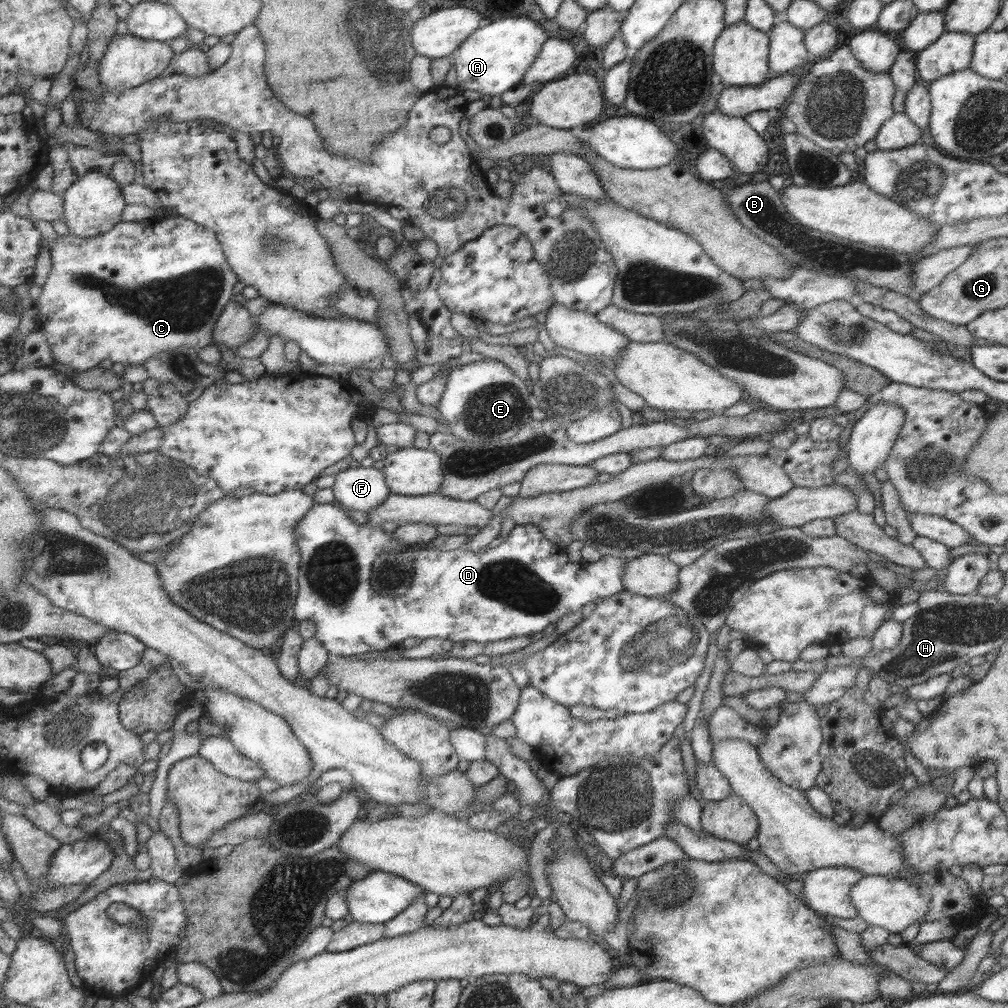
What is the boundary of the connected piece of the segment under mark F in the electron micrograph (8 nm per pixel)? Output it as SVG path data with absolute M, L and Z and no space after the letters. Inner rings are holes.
M360 465L337 472L331 490L334 499L343 506L361 512L375 508L391 493L381 469Z

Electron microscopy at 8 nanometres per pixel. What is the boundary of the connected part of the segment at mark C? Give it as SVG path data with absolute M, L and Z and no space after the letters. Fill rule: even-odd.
M174 215L173 217L154 217L142 222L117 222L108 232L97 236L83 238L75 235L58 237L50 250L51 269L45 283L40 286L41 295L33 302L36 312L36 329L41 331L52 352L52 358L67 368L67 371L84 371L96 367L101 360L110 360L116 368L123 365L139 365L158 352L163 352L175 347L190 346L199 350L207 346L212 338L212 328L229 298L231 298L233 284L237 281L234 272L225 260L223 248L216 239L215 233L191 220Z

